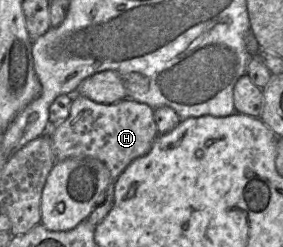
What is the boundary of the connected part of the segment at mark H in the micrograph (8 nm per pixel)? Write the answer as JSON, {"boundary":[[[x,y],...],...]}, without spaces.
{"boundary":[[[74,94],[68,117],[49,130],[57,161],[92,157],[102,161],[115,181],[135,159],[147,154],[159,133],[154,110],[145,103],[123,99],[112,104],[98,103]]]}

